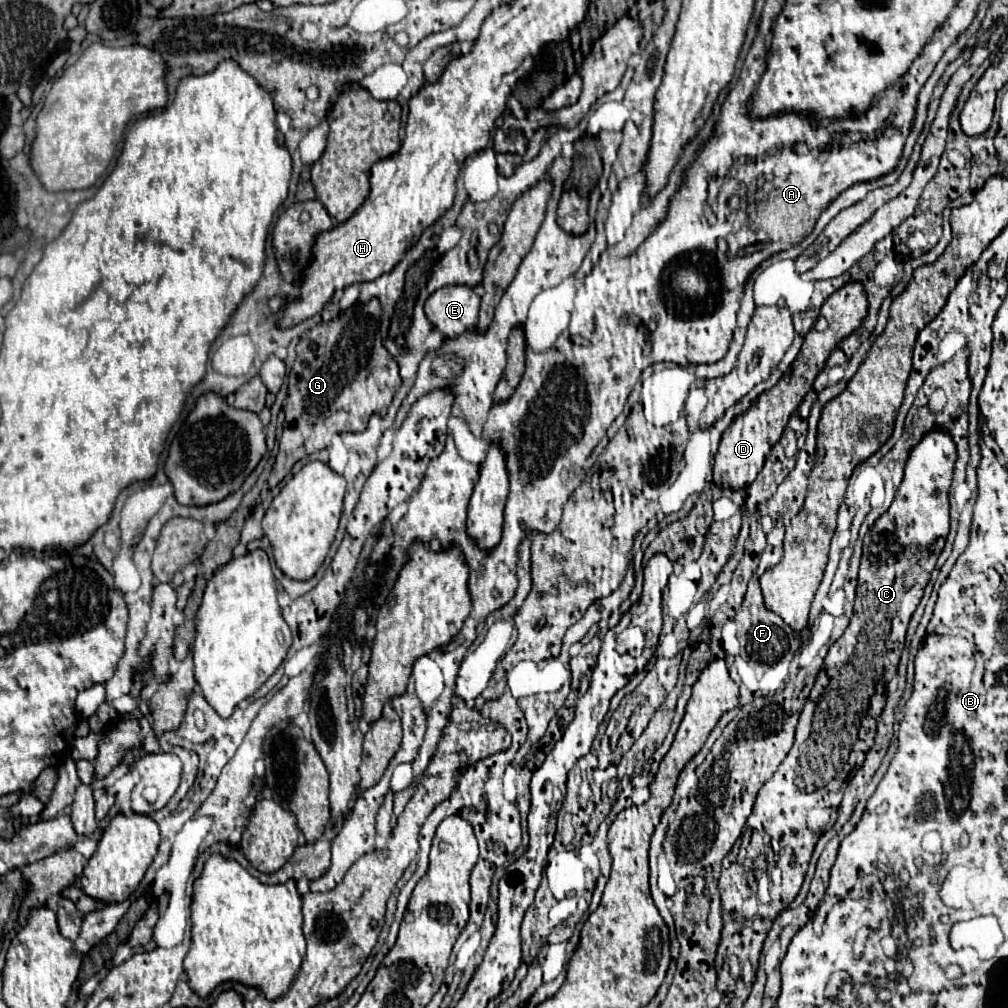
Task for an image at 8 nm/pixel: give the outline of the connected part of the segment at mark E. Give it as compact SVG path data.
M441 287L425 301L425 315L445 339L455 339L477 323L479 303L471 287Z

